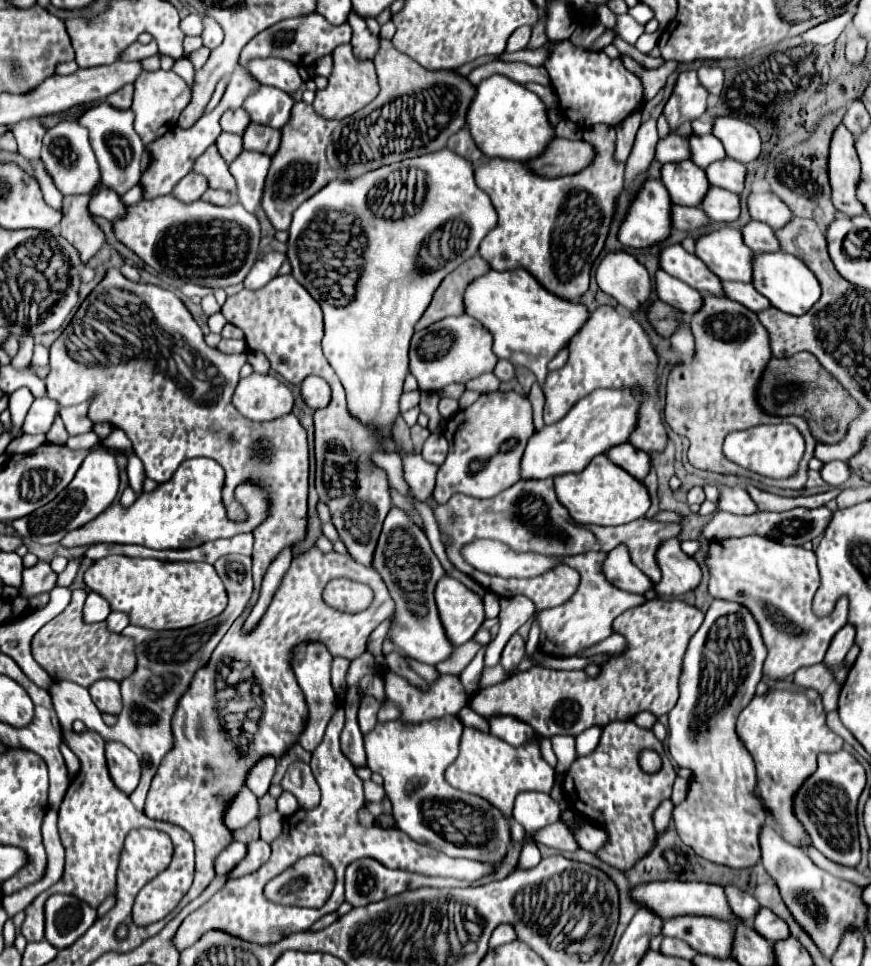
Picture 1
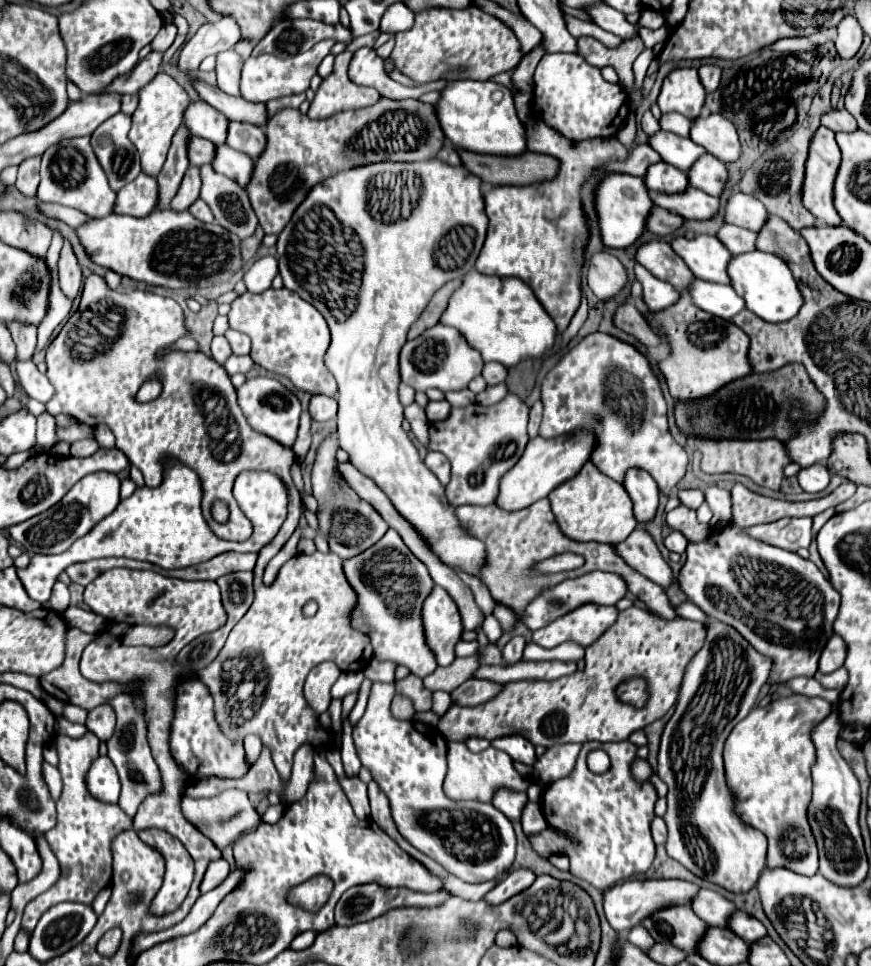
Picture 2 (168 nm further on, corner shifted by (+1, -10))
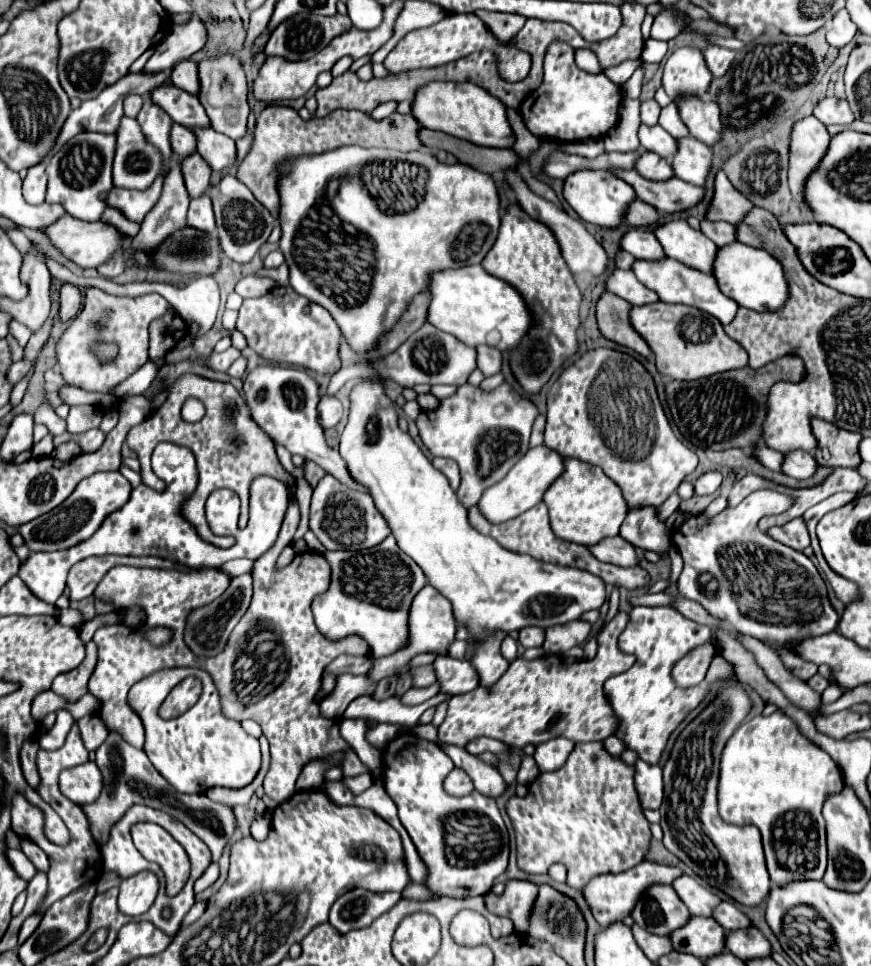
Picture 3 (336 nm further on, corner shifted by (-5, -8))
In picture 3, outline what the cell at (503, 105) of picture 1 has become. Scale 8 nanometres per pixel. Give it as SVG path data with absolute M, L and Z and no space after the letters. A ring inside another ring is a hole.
M438 81L420 87L412 99L412 117L426 129L442 131L482 147L510 147L514 143L514 133L506 119L506 107L474 83Z

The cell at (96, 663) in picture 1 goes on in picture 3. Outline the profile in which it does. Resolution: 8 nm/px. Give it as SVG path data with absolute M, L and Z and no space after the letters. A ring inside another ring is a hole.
M90 641L86 645L86 659L76 669L58 675L52 683L52 691L56 695L62 695L68 701L80 699L88 691L86 687L88 687L88 679L90 679L94 667L96 667L96 659L98 659L98 649L96 649L96 643Z

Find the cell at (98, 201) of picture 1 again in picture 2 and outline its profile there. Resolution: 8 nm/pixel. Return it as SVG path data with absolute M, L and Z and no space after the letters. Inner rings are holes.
M40 203L40 209L50 215L50 217L56 217L56 219L62 219L64 223L68 223L70 227L78 227L78 225L84 225L90 217L86 217L86 213L82 211L76 211L76 209L70 209L70 207L62 207L62 205L56 205L56 203Z

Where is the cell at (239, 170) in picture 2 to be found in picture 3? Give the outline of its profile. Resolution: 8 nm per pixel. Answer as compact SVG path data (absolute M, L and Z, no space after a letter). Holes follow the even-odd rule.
M192 129L196 135L196 149L206 159L206 163L212 167L212 171L220 171L234 163L236 157L236 145L234 139L228 139L226 135L220 135L214 129Z

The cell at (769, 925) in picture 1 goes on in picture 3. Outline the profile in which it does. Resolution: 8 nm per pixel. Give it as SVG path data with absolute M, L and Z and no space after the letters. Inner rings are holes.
M720 903L720 905L716 907L716 911L712 911L712 917L714 917L726 931L750 927L750 919L748 919L742 911L738 911L732 903Z

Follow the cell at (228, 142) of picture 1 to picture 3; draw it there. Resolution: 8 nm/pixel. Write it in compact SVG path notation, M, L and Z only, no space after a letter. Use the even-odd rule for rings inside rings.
M174 123L172 131L170 131L170 143L172 143L172 151L180 157L188 157L190 153L196 151L196 137L192 135L190 129Z

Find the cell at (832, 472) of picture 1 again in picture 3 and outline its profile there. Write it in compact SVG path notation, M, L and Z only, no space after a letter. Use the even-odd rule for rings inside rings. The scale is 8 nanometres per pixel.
M788 451L782 461L782 473L796 477L796 479L806 479L816 471L816 461L810 453L806 451Z

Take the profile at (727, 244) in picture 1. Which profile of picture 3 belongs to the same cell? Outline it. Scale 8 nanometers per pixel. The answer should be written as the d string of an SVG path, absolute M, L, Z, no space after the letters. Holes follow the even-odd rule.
M674 219L658 225L654 235L660 241L666 257L686 263L692 269L712 273L712 263L718 247L702 231L692 229L684 219Z

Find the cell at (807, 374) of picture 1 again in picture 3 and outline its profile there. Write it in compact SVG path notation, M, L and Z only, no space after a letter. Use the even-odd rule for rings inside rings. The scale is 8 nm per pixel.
M786 355L766 363L758 371L744 367L696 381L670 381L666 383L666 403L676 427L692 445L712 451L724 451L732 447L748 451L760 441L770 387L778 381L802 381L804 375L806 369L802 359Z

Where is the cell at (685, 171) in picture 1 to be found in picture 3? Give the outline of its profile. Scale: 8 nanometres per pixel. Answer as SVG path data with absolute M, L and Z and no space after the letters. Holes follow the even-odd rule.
M650 151L640 153L640 159L636 159L636 167L634 167L634 169L636 169L642 177L652 179L652 181L664 181L664 179L674 177L670 163L668 163L666 159L662 159L660 155L650 153Z

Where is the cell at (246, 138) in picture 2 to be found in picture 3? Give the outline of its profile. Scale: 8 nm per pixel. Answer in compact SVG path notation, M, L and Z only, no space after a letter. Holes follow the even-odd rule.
M220 55L220 57L202 59L198 63L198 79L200 79L198 99L206 109L210 127L218 133L228 135L230 139L244 137L250 109L248 109L248 81L246 81L242 61L236 55Z

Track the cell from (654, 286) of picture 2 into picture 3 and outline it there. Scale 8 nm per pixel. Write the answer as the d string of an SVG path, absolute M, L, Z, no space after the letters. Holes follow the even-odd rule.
M614 269L604 283L606 291L626 299L632 305L646 305L646 303L656 303L658 295L650 289L646 289L632 271L622 271L622 269Z

